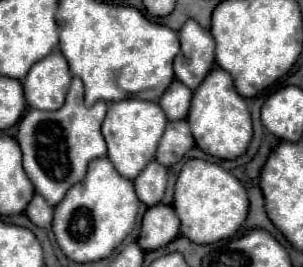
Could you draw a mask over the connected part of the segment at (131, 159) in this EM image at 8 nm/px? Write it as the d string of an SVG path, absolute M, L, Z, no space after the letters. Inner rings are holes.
M127 98L127 100L113 102L109 106L107 116L103 120L103 138L105 138L107 148L109 148L107 158L113 162L115 170L123 178L133 180L147 166L147 162L153 160L153 156L157 152L159 138L163 136L165 124L167 124L167 118L157 102Z

